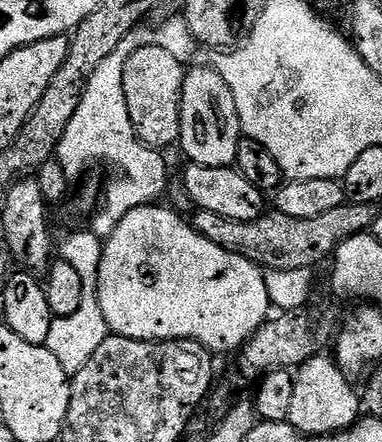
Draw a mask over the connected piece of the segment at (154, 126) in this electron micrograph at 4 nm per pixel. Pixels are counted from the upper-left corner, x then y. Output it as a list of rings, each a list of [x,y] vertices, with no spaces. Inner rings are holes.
[[[147,44],[144,48],[138,48],[125,62],[121,85],[121,95],[125,98],[125,106],[129,106],[129,118],[133,122],[136,138],[156,150],[180,143],[185,65],[168,48],[163,44]]]

